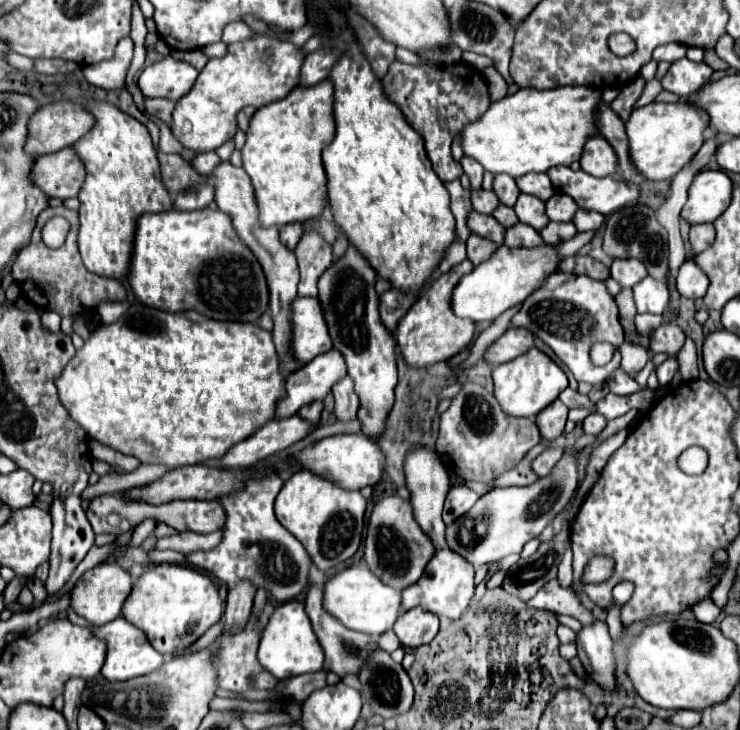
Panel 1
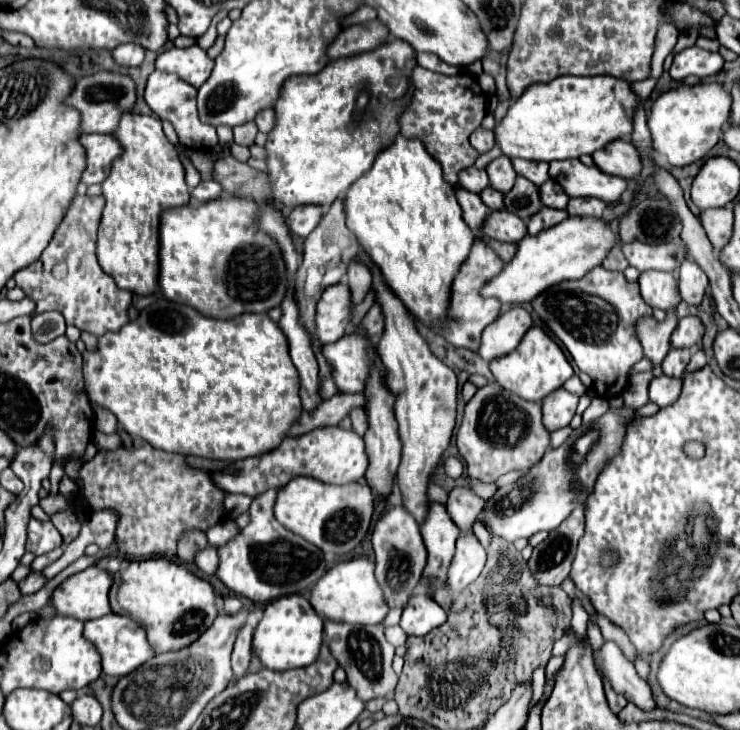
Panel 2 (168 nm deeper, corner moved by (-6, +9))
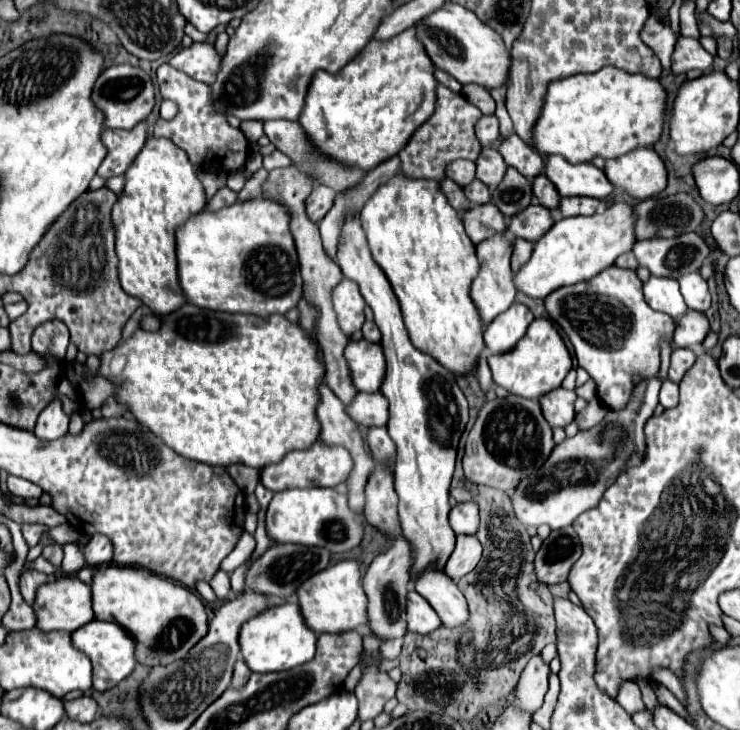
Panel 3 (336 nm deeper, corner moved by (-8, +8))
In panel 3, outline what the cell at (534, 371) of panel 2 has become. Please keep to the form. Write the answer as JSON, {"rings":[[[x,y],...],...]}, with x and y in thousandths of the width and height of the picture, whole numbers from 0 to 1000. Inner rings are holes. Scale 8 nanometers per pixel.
{"rings":[[[723,437],[720,445],[715,445],[715,456],[709,456],[709,462],[699,470],[699,478],[691,478],[688,484],[677,486],[661,486],[658,495],[669,527],[712,547],[728,547],[736,538],[758,530],[761,519],[772,508],[769,481],[742,437]]]}

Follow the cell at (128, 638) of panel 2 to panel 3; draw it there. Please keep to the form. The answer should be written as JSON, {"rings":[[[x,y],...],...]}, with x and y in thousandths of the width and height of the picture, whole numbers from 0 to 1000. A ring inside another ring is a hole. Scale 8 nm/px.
{"rings":[[[128,848],[128,851],[112,856],[109,862],[99,864],[99,884],[104,884],[104,889],[109,889],[115,897],[120,897],[120,903],[126,908],[126,944],[131,944],[131,947],[145,947],[145,944],[155,941],[164,930],[177,925],[177,919],[185,911],[182,878],[161,853]]]}

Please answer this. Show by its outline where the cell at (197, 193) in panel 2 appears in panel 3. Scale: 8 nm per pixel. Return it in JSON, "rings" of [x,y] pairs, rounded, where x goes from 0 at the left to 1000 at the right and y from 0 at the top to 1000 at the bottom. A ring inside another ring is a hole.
{"rings":[[[299,256],[299,259],[288,267],[288,273],[280,275],[277,286],[280,286],[280,289],[293,289],[293,286],[299,286],[299,284],[315,281],[318,275],[320,275],[320,264],[312,262],[312,259],[307,259],[307,256]]]}

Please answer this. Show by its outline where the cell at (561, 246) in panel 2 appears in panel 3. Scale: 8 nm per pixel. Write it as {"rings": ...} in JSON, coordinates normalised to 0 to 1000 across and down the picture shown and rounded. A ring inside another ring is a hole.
{"rings":[[[831,278],[831,284],[823,284],[818,292],[804,292],[801,297],[758,300],[720,333],[720,349],[696,374],[693,388],[701,401],[720,410],[736,410],[755,393],[796,385],[826,366],[836,349],[853,344],[855,333],[855,286],[847,278]]]}

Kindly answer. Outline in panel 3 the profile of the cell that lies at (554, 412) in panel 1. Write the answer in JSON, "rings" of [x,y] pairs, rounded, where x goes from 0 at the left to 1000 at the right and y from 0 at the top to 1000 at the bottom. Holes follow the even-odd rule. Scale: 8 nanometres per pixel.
{"rings":[[[761,530],[742,536],[728,547],[734,568],[745,585],[766,585],[777,574],[777,536]]]}

